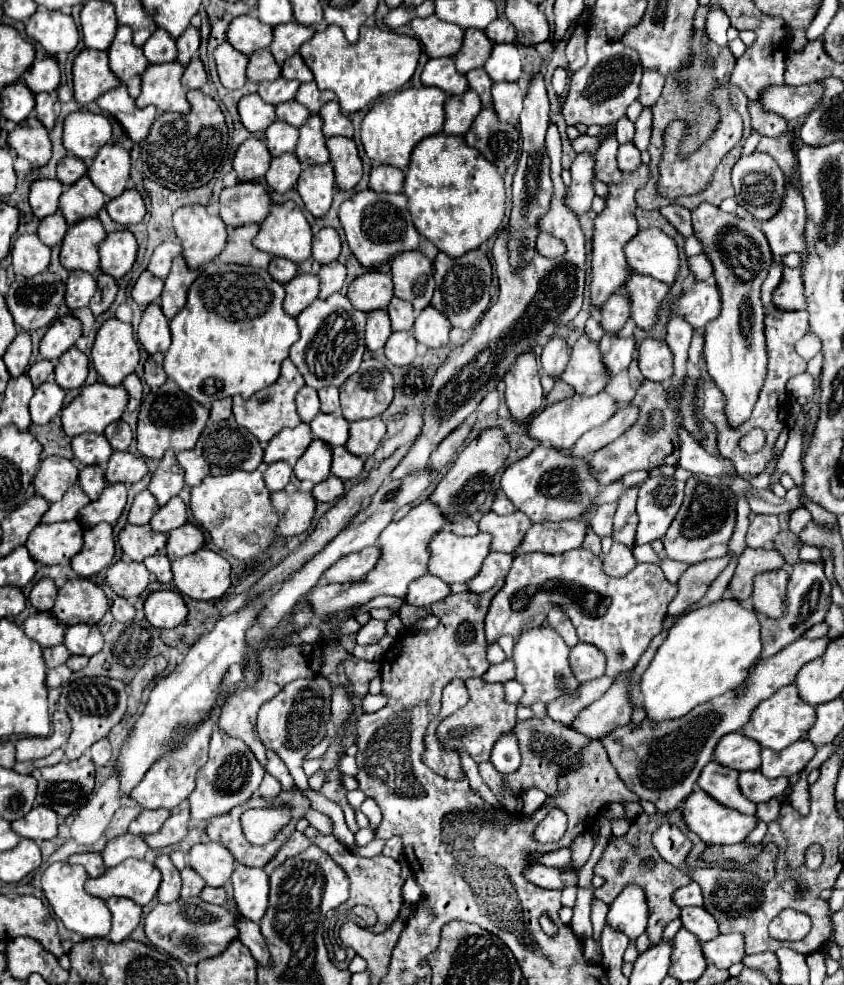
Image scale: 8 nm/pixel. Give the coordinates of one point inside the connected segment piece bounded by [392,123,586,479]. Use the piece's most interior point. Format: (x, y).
(535, 302)

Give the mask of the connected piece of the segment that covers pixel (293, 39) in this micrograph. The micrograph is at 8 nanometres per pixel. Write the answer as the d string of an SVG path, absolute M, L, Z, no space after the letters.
M296 21L276 25L274 27L274 41L270 45L270 51L276 59L276 63L282 65L288 57L298 53L302 43L310 41L314 35L316 35L316 27L306 27L306 25L300 25Z

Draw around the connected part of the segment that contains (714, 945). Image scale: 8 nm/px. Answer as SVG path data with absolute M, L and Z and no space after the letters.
M728 933L718 935L716 939L702 943L702 951L708 963L714 963L718 969L730 969L734 963L740 963L744 953L744 935Z

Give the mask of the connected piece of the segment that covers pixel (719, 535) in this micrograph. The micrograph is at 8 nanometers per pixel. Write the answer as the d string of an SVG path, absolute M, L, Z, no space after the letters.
M696 475L688 479L684 503L662 539L668 559L694 565L706 559L718 559L726 555L728 541L736 523L736 497L728 493L728 487L718 477Z

